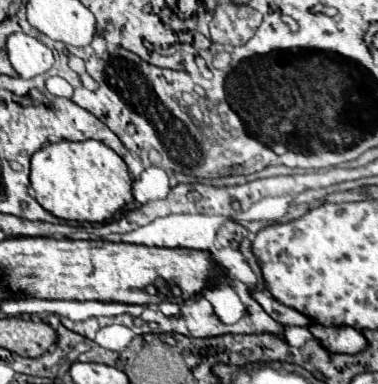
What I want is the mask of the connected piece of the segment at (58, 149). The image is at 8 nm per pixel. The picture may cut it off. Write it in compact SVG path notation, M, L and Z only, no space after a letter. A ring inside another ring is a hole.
M60 141L32 155L30 185L34 199L54 217L76 223L104 223L116 211L128 205L132 195L132 177L124 159L102 141Z

